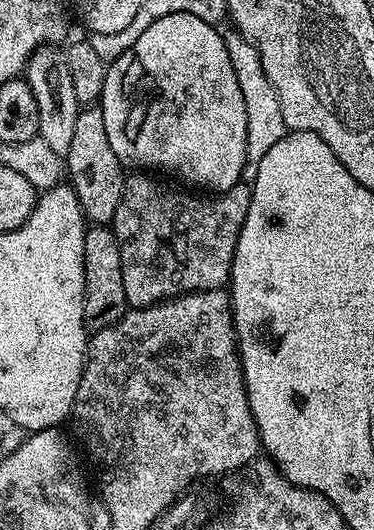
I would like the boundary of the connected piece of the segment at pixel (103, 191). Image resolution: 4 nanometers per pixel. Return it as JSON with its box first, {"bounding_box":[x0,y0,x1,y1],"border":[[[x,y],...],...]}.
{"bounding_box":[65,104,125,224],"border":[[[87,104],[80,109],[77,124],[73,127],[73,140],[69,143],[69,152],[65,156],[65,170],[69,175],[69,185],[74,190],[83,209],[84,219],[91,224],[114,223],[117,204],[121,204],[121,196],[123,195],[125,167],[109,145],[109,135],[105,133],[105,116],[102,105]]]}

